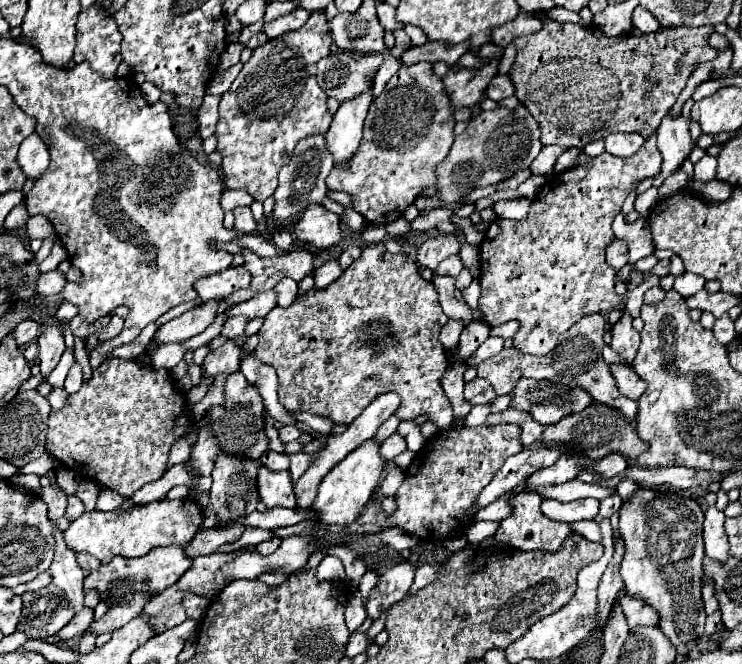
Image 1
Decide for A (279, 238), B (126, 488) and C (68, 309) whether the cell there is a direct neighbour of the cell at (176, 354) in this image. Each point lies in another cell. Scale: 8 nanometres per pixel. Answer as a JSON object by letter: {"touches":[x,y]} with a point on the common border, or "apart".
{"A":"apart","B":{"touches":[161,367]},"C":"apart"}

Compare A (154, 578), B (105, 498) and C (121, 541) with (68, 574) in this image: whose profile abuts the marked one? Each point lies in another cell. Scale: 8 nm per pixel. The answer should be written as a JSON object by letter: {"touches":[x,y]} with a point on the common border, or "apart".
{"A":{"touches":[83,582]},"B":"apart","C":{"touches":[67,544]}}

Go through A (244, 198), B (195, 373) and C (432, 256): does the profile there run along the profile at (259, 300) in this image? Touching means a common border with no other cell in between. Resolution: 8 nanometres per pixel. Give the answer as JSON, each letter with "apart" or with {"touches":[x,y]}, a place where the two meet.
{"A":"apart","B":"apart","C":"apart"}

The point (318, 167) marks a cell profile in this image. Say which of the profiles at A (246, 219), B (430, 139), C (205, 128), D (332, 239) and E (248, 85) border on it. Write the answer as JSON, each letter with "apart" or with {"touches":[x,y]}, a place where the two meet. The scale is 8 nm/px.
{"A":"apart","B":{"touches":[326,177]},"C":"apart","D":{"touches":[306,209]},"E":{"touches":[290,158]}}

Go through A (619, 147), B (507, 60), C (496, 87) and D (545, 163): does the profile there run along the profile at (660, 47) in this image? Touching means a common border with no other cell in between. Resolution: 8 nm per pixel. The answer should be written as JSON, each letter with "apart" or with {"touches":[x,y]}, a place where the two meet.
{"A":{"touches":[626,132]},"B":{"touches":[515,57]},"C":{"touches":[513,83]},"D":{"touches":[555,144]}}

